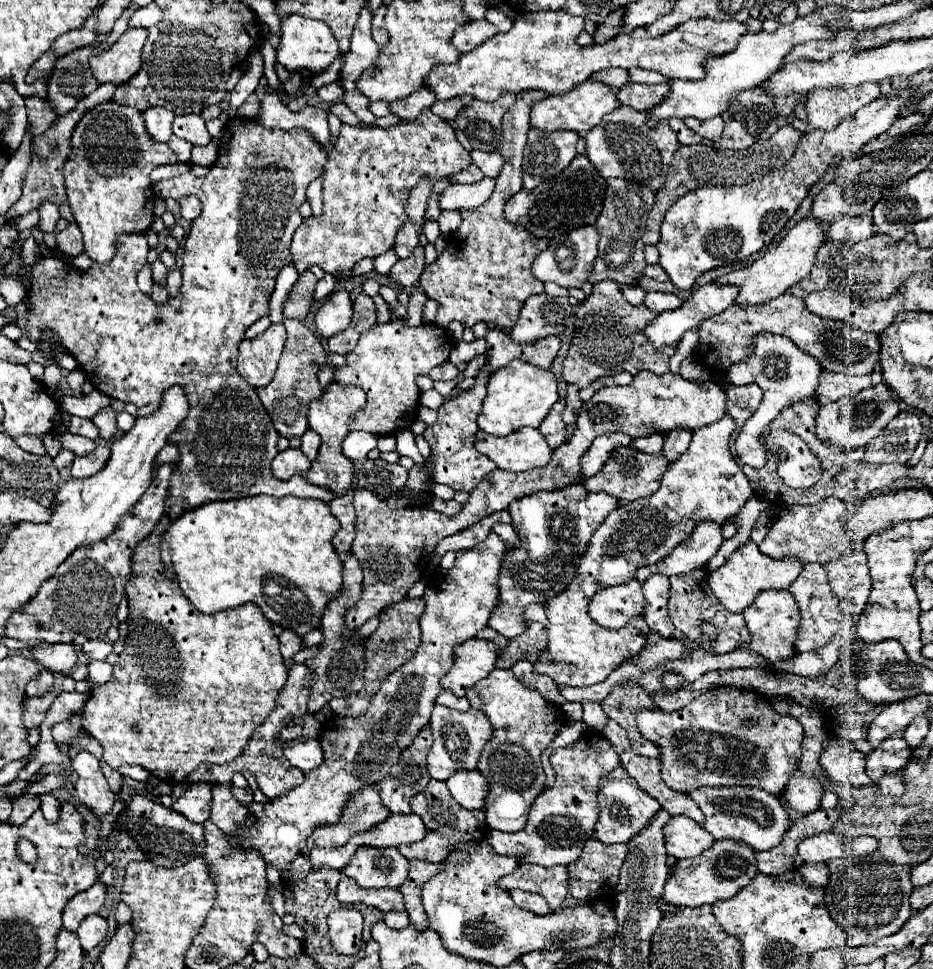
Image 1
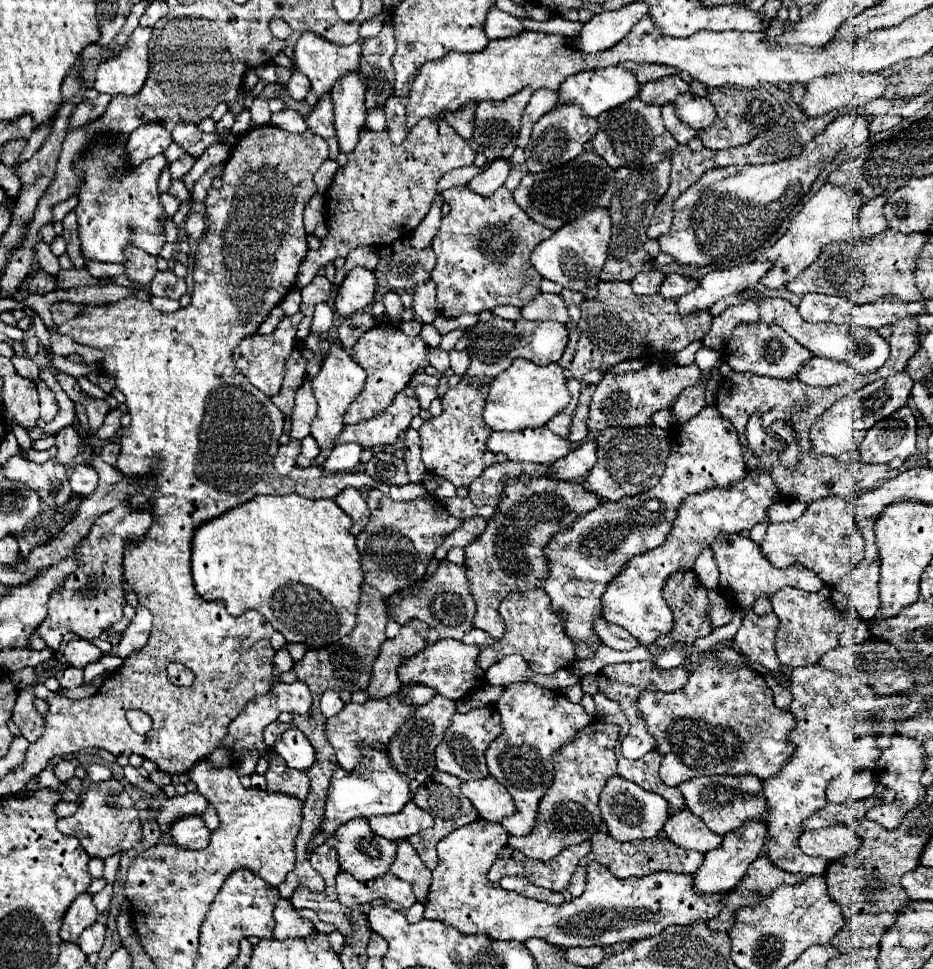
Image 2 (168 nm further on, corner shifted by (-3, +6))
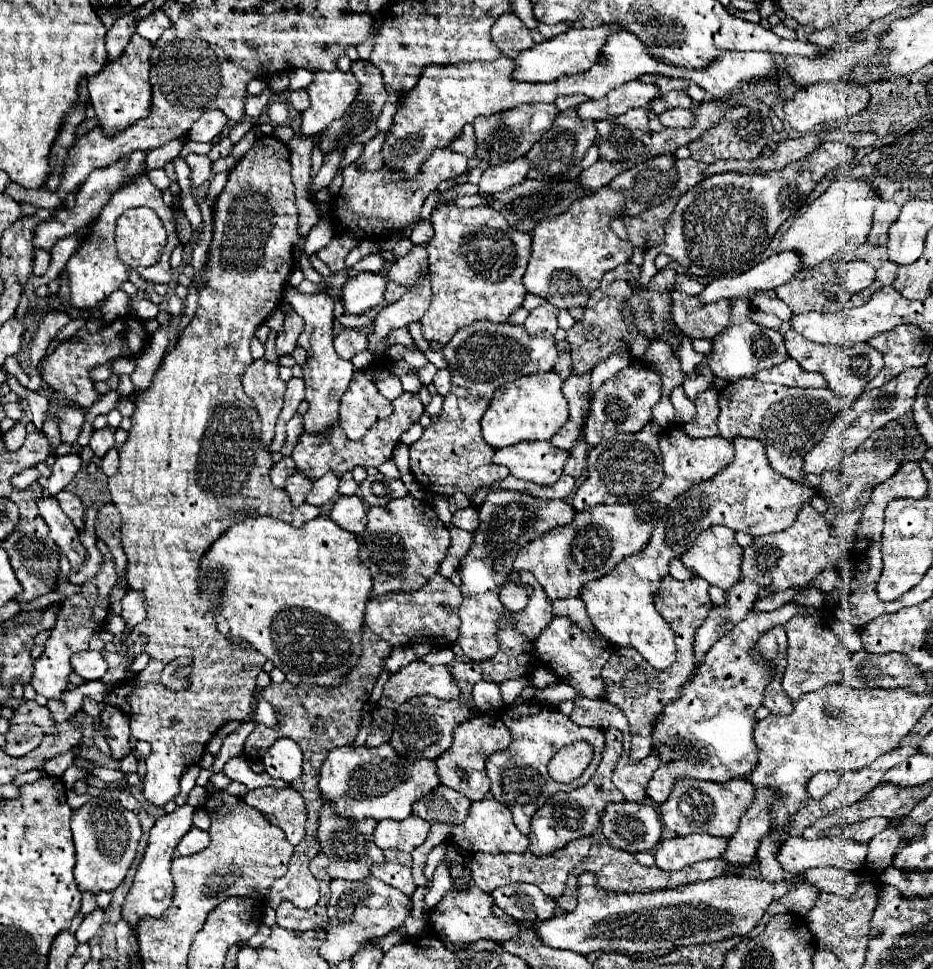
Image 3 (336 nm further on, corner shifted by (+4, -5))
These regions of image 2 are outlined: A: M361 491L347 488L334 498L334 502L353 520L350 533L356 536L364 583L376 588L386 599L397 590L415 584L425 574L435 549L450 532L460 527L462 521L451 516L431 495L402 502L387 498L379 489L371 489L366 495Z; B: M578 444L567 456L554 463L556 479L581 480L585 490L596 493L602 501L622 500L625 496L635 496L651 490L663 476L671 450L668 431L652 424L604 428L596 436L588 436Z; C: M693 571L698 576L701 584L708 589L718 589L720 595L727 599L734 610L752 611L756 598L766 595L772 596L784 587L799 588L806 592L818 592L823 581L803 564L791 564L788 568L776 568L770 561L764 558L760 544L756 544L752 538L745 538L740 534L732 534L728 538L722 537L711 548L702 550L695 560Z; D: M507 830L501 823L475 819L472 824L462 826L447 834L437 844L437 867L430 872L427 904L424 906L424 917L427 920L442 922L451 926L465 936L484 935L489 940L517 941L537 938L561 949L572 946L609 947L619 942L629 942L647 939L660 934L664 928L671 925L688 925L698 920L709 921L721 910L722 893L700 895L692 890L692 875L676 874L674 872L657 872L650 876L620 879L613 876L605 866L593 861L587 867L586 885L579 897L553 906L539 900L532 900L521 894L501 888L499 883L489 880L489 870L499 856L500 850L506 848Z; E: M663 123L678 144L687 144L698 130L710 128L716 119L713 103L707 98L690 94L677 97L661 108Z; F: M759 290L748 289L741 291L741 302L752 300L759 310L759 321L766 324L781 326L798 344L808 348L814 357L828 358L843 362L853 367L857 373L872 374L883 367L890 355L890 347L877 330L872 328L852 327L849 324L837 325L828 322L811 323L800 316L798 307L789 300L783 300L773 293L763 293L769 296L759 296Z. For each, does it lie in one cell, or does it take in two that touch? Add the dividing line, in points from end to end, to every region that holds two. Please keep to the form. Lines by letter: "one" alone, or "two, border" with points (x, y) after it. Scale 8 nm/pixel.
A: two, border (364, 495), (369, 516), (357, 536)
B: two, border (595, 436), (597, 444), (596, 461), (580, 479)
C: two, border (709, 550), (714, 555), (719, 573), (718, 588)
D: one
E: two, border (674, 102), (674, 113), (696, 131)
F: one

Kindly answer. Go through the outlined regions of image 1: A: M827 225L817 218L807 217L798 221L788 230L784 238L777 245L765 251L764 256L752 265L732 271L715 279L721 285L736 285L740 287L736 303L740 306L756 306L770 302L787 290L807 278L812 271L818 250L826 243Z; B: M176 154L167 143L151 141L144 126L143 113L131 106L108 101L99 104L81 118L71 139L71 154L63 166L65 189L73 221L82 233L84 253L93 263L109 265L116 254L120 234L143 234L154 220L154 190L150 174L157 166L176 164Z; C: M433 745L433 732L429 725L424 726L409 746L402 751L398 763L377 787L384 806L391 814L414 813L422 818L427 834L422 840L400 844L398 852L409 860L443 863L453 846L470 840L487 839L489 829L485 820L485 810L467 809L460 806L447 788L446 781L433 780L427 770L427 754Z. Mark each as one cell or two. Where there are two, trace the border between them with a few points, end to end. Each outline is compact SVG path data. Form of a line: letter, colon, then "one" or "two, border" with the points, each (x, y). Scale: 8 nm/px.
A: one
B: one
C: two, border (430, 778), (425, 788), (410, 799), (411, 812)

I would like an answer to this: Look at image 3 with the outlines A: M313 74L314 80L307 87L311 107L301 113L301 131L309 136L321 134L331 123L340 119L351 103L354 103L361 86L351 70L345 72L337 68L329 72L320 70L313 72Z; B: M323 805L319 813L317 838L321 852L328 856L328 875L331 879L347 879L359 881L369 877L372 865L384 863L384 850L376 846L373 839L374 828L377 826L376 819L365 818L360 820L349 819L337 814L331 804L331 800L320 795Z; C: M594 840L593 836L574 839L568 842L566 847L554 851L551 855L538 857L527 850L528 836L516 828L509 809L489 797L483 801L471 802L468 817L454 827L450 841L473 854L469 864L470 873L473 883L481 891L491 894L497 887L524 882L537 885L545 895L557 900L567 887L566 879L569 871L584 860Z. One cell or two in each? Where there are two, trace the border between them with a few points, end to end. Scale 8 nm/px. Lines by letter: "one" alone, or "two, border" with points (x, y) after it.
A: one
B: one
C: two, border (526, 850), (497, 853), (478, 851), (473, 854)

